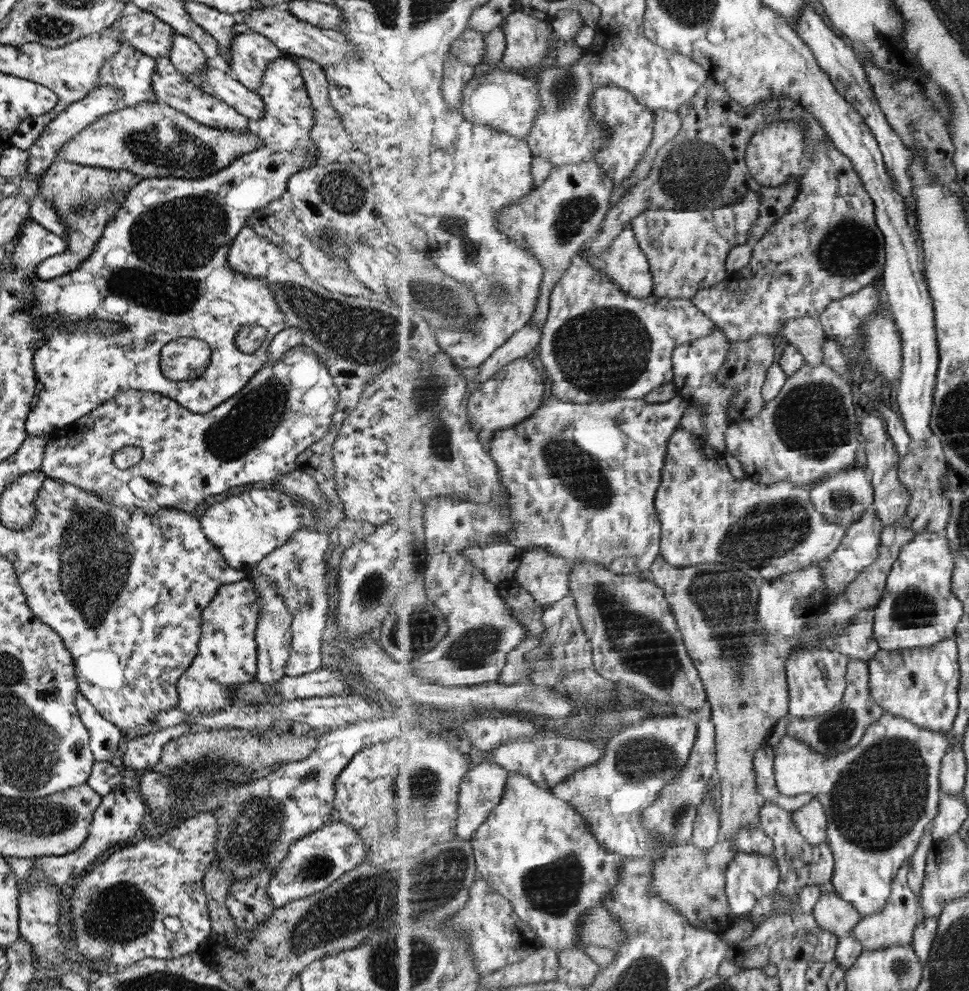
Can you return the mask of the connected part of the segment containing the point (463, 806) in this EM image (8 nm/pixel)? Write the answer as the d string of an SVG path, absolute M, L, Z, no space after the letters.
M491 760L473 763L471 770L464 776L460 786L456 834L463 839L471 839L482 824L487 822L493 809L502 801L510 772Z

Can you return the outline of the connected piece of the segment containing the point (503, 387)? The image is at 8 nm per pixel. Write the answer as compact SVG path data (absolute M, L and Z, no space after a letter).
M525 357L510 362L490 381L483 383L480 389L470 395L467 403L473 423L483 431L503 430L518 425L529 418L545 400L545 378L541 372Z

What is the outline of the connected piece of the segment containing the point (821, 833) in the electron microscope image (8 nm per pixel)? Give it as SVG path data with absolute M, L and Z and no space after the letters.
M813 798L802 809L792 813L798 831L807 839L808 844L818 845L828 837L828 818L819 799Z

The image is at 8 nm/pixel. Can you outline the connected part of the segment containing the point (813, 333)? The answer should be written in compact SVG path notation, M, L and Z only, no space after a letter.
M820 317L792 318L782 328L780 336L799 349L807 365L816 367L824 364L822 348L829 336Z

